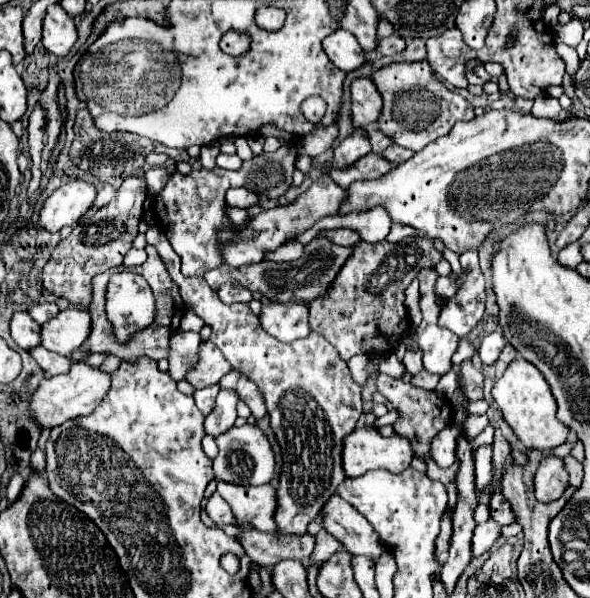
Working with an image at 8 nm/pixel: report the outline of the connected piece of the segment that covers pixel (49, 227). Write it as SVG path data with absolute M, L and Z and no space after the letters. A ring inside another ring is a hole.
M83 180L67 182L43 202L37 222L47 232L59 232L63 226L71 226L83 218L91 208L95 196L97 190L91 184Z

